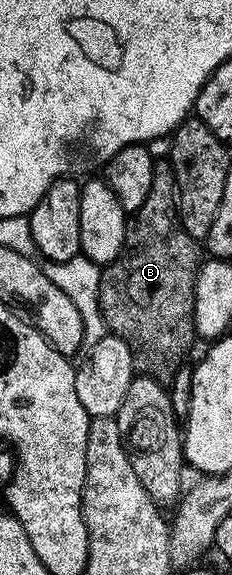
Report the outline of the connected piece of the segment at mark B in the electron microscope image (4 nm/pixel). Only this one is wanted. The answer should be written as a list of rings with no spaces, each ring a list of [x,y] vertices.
[[[166,159],[154,162],[152,191],[144,199],[144,207],[133,214],[126,231],[126,242],[120,255],[111,265],[102,269],[98,302],[106,328],[113,336],[128,343],[132,351],[135,370],[143,377],[152,377],[156,381],[169,382],[179,368],[184,365],[185,357],[196,342],[194,328],[194,292],[199,268],[204,260],[203,250],[178,218],[178,199],[174,191],[174,170]]]

